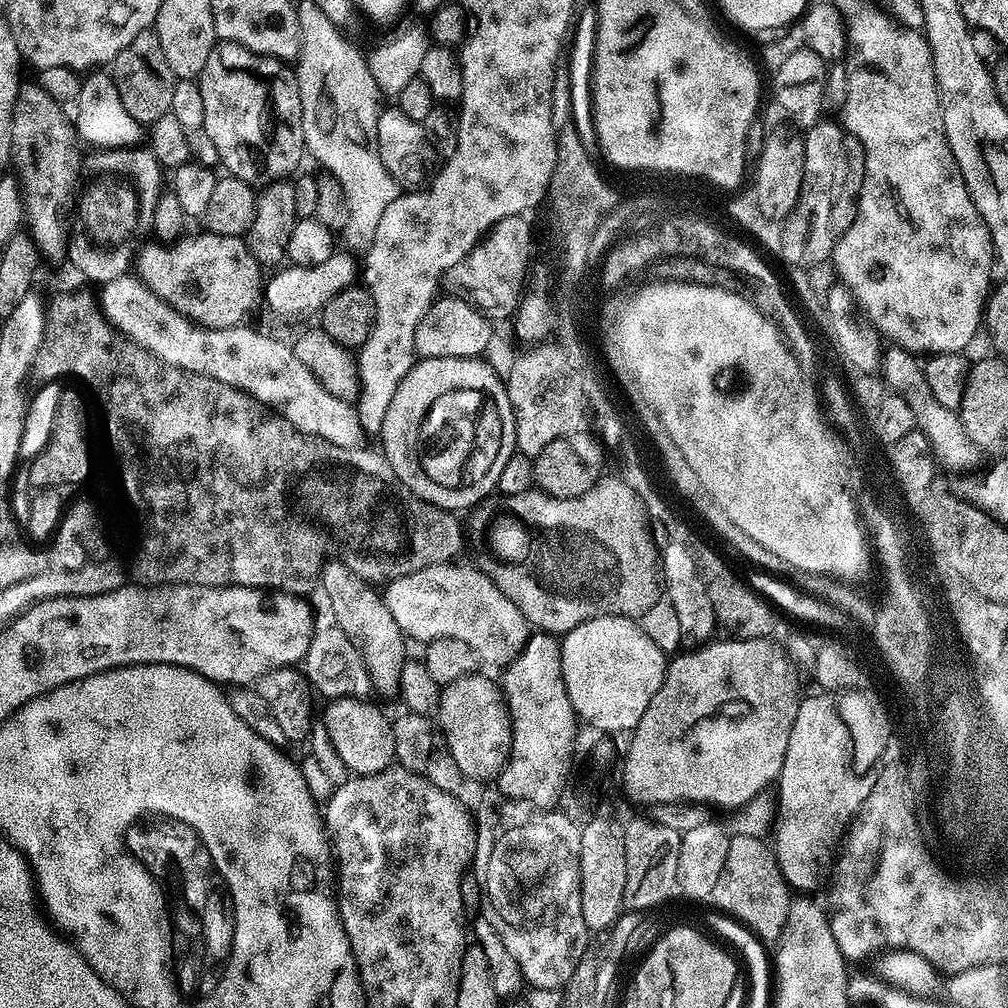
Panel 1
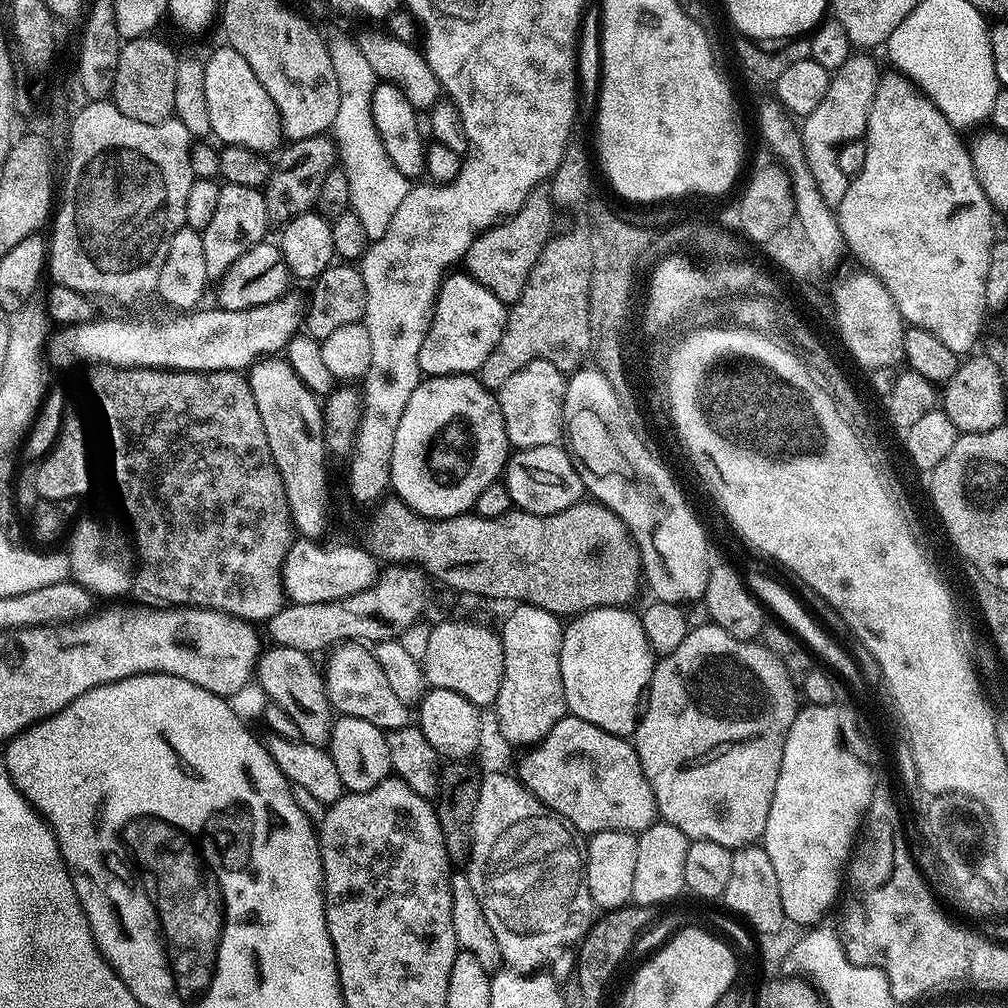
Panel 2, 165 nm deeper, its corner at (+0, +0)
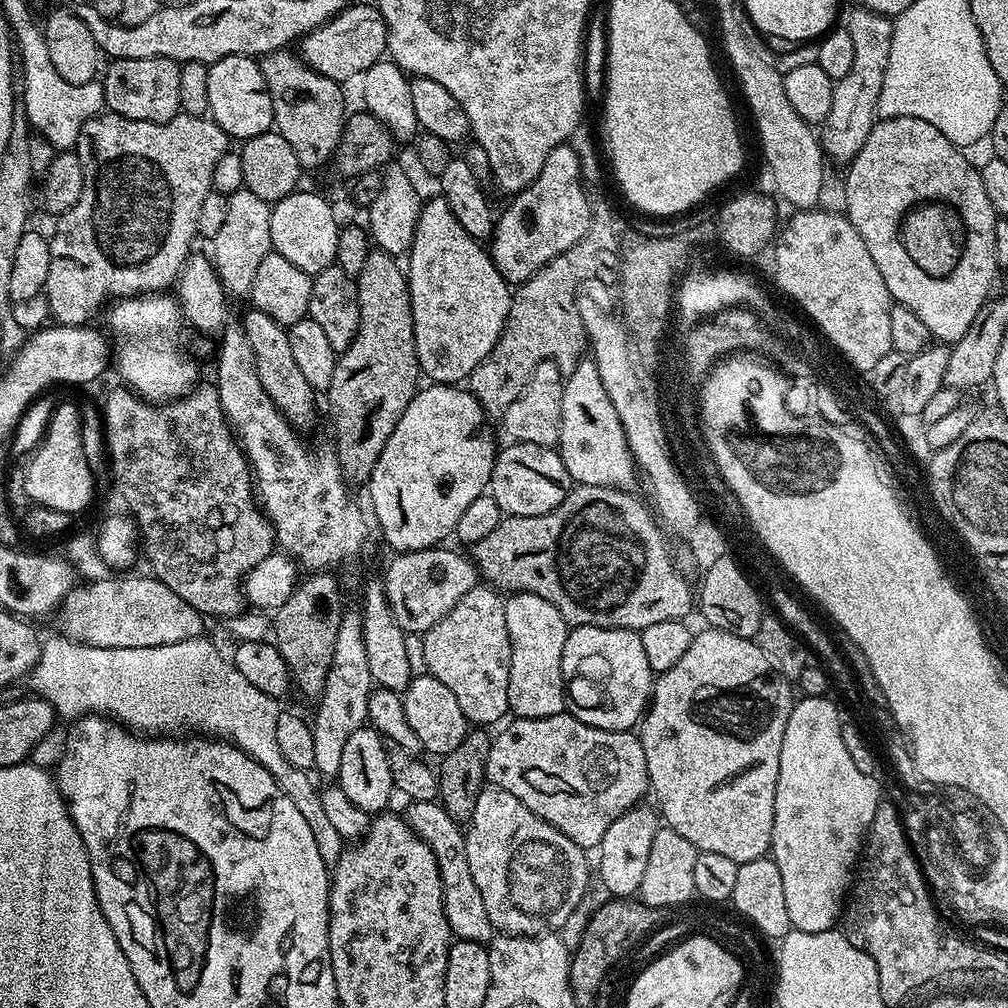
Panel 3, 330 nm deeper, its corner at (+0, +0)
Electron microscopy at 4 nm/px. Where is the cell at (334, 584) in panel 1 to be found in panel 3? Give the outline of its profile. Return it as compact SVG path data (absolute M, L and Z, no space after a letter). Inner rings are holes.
M248 310L242 317L244 333L248 335L248 341L252 347L252 353L256 359L256 373L262 384L262 390L274 402L276 411L284 417L293 429L308 428L316 420L316 399L317 393L302 378L297 364L294 362L294 353L290 350L290 338L288 328L280 324L270 314Z

